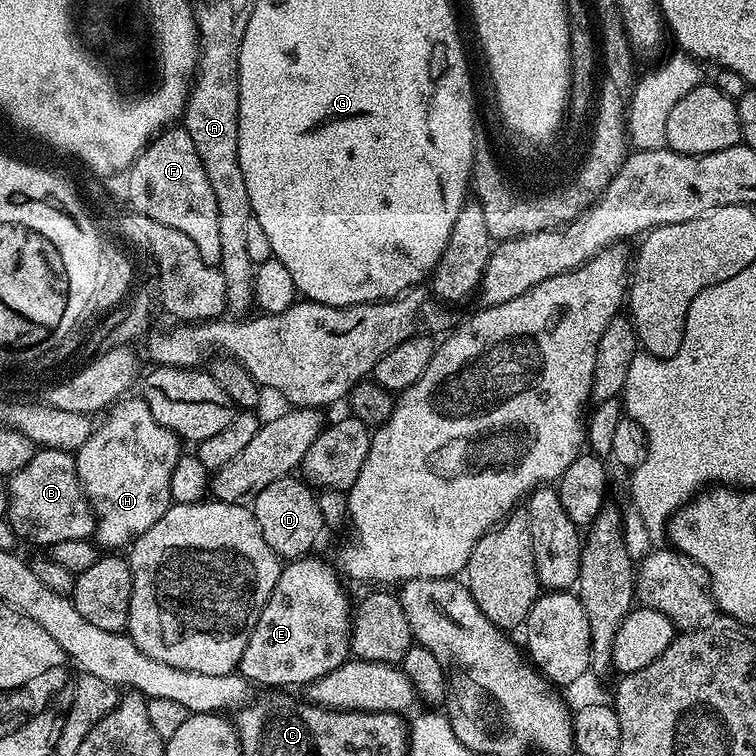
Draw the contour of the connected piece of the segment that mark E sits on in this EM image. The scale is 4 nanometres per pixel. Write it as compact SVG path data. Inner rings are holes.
M301 558L285 563L280 570L280 577L274 586L274 590L270 594L270 598L266 602L266 606L262 610L262 614L258 614L258 622L254 626L254 630L250 634L250 638L246 642L246 650L242 650L242 658L240 659L239 675L245 676L253 685L269 684L272 688L288 688L291 684L301 684L307 686L322 678L326 674L330 674L334 669L345 664L350 656L350 633L352 630L352 622L350 619L350 604L348 608L348 600L344 597L344 592L340 589L341 577L330 572L320 561L312 560L313 558Z

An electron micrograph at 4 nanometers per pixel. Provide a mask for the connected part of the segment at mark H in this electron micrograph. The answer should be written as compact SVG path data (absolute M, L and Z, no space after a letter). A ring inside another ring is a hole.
M124 398L119 401L111 409L110 415L104 422L104 425L95 427L90 438L76 451L76 469L78 470L78 478L80 484L84 488L84 493L88 496L88 501L92 504L92 511L96 513L96 530L94 533L94 540L97 545L103 546L108 550L120 550L120 547L131 545L132 541L137 536L146 534L146 530L150 530L150 526L154 526L154 522L158 522L158 518L162 518L162 514L166 514L166 510L171 508L174 501L172 498L172 491L170 490L170 478L174 474L174 466L178 462L178 458L182 455L181 441L170 430L166 430L154 418L154 414L150 414L150 410L146 406L143 398L136 398L136 400L128 400Z

